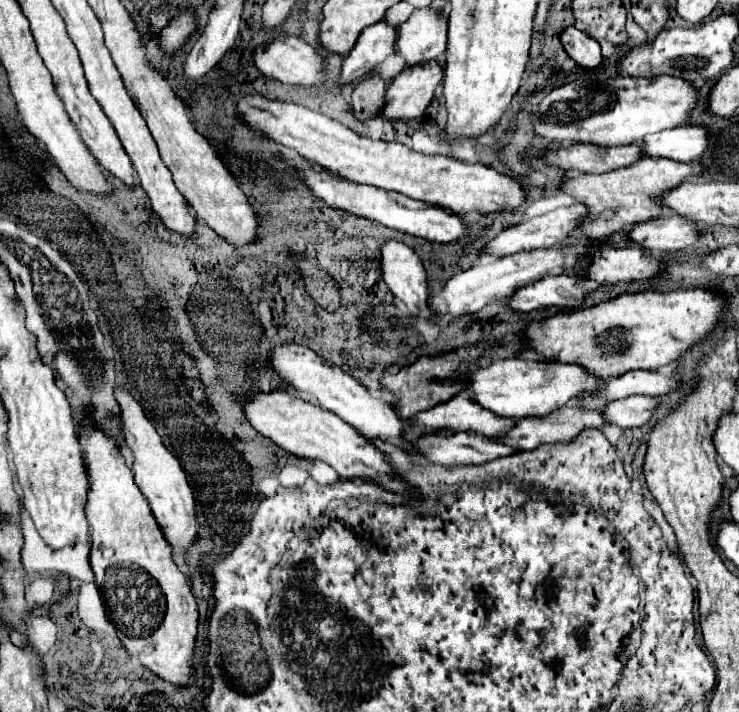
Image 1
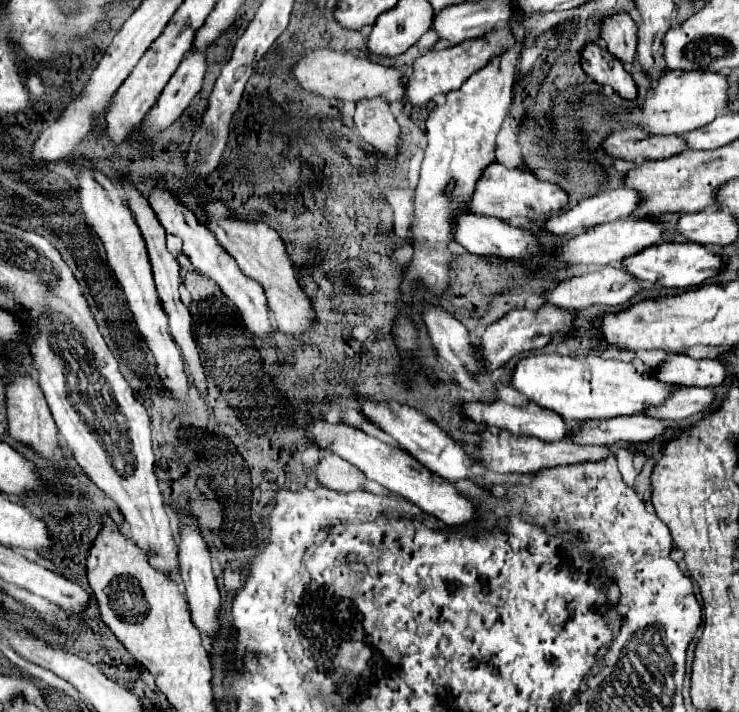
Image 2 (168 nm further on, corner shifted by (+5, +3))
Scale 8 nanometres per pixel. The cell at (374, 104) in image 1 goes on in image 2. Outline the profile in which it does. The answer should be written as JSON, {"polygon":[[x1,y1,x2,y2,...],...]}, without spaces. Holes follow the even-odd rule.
{"polygon":[[365,98,357,102,355,110,355,126,359,134,387,156,397,154,397,138,399,138,399,124,395,116,389,112,389,104,377,98]]}

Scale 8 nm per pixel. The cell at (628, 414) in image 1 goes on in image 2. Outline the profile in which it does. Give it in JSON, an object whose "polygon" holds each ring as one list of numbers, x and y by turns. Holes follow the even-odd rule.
{"polygon":[[681,388,673,392,663,404,645,408,643,414,655,420,679,420,709,410,711,402,713,402,711,388]]}

